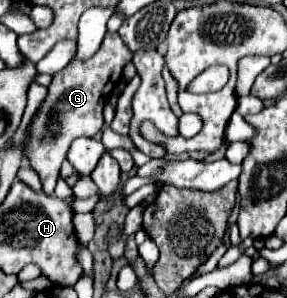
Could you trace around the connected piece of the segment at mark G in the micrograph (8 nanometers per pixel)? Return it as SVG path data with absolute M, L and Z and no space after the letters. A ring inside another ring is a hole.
M106 32L98 52L92 58L72 60L64 70L52 76L52 82L48 84L48 94L42 100L36 114L32 116L30 134L22 150L30 168L38 172L44 194L54 194L54 186L60 174L60 164L66 160L70 144L80 136L92 138L102 130L104 126L102 108L106 96L112 92L118 78L122 78L122 70L130 60L132 52L122 42L122 38L116 32Z

